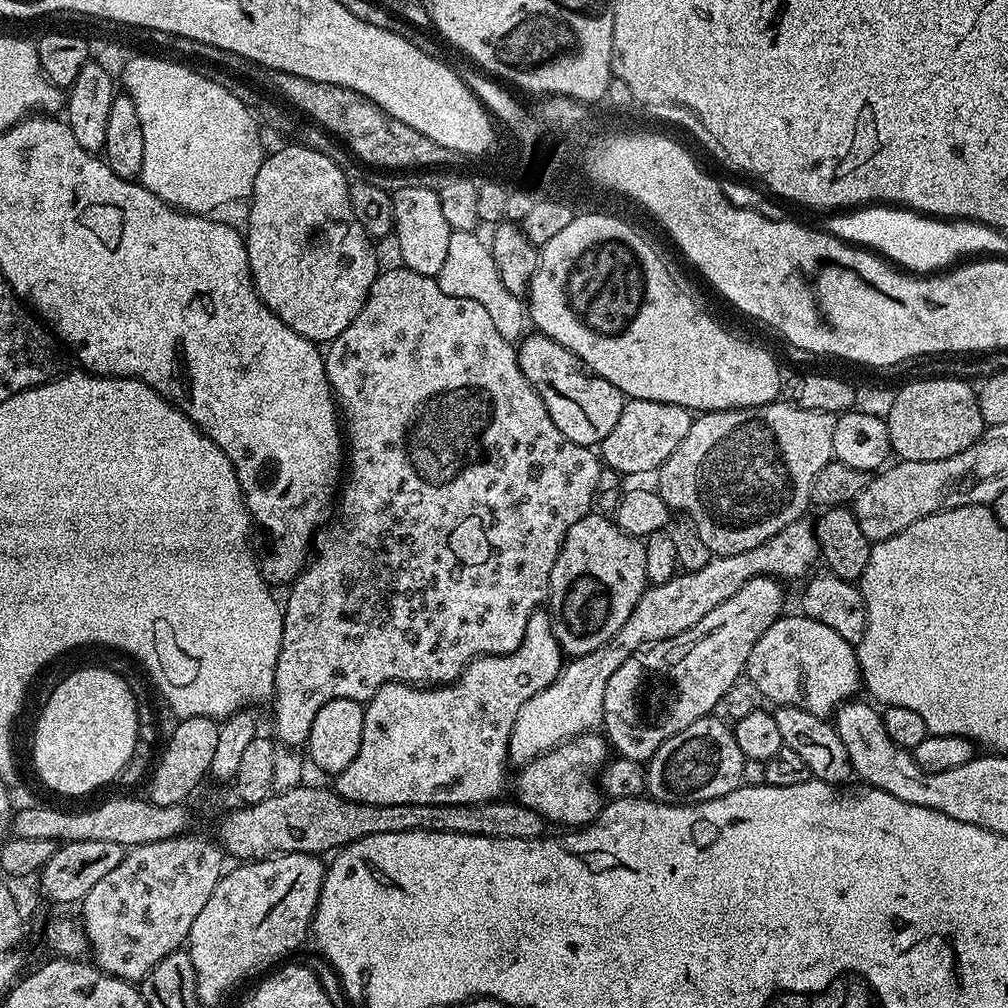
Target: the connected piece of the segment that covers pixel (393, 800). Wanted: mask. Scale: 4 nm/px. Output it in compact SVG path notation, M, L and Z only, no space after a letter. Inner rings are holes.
M537 610L530 614L530 622L526 622L526 632L522 638L522 642L518 646L518 650L514 650L510 654L502 654L501 656L478 656L464 667L464 673L457 680L453 680L450 684L441 684L439 686L417 686L414 684L384 684L371 696L364 704L364 725L362 726L362 746L358 746L358 758L354 758L354 762L350 762L350 766L346 766L346 770L342 770L335 777L336 784L334 790L344 800L353 800L359 804L485 804L488 800L495 800L501 795L500 792L504 788L504 768L508 764L508 739L510 738L510 730L514 726L514 718L518 718L518 710L522 710L522 706L526 706L526 702L530 698L534 698L534 694L538 694L542 690L546 690L546 686L550 686L550 682L554 682L560 676L562 667L562 653L560 651L560 643L554 638L554 630L552 629L552 618L547 611Z

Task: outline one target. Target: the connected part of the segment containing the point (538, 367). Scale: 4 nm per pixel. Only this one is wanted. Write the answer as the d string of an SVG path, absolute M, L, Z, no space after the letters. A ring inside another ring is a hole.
M533 331L519 341L516 357L522 374L526 374L530 386L534 386L542 398L550 418L554 418L554 426L558 426L570 442L599 446L606 434L614 430L626 403L624 393L618 390L618 386L606 382L606 378L589 372L578 357L566 350L566 346Z

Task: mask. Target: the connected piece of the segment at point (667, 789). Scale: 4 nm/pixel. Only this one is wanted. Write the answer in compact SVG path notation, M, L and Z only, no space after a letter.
M709 714L658 746L646 764L646 792L663 804L701 804L703 800L725 796L741 787L744 762L735 731L725 721Z

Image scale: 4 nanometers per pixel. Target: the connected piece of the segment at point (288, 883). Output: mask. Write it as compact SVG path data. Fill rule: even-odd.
M281 852L266 860L237 863L233 872L225 871L221 875L218 886L214 886L214 894L206 898L206 906L202 906L198 918L194 918L194 926L190 926L186 941L190 962L194 962L201 1005L218 1003L243 976L271 960L290 955L304 939L309 939L312 915L320 901L326 871L325 861L320 860L323 859L311 852Z

